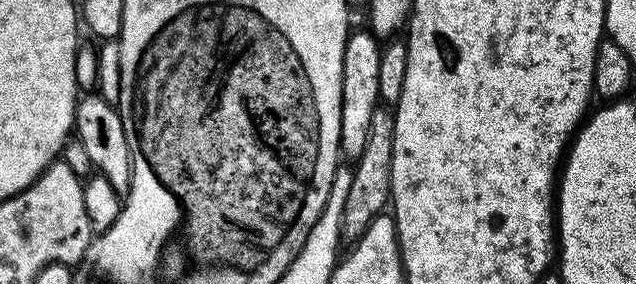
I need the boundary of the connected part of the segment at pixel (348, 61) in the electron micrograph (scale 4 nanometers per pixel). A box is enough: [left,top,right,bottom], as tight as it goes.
[339,32,380,159]

